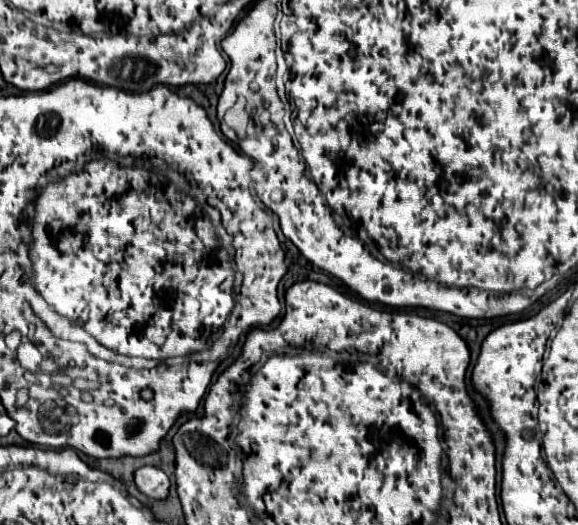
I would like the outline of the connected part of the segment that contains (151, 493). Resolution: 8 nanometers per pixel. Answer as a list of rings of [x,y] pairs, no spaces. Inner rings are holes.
[[[142,466],[136,470],[134,474],[134,482],[138,486],[138,490],[154,500],[166,500],[168,492],[170,492],[170,480],[168,476],[154,466]]]

